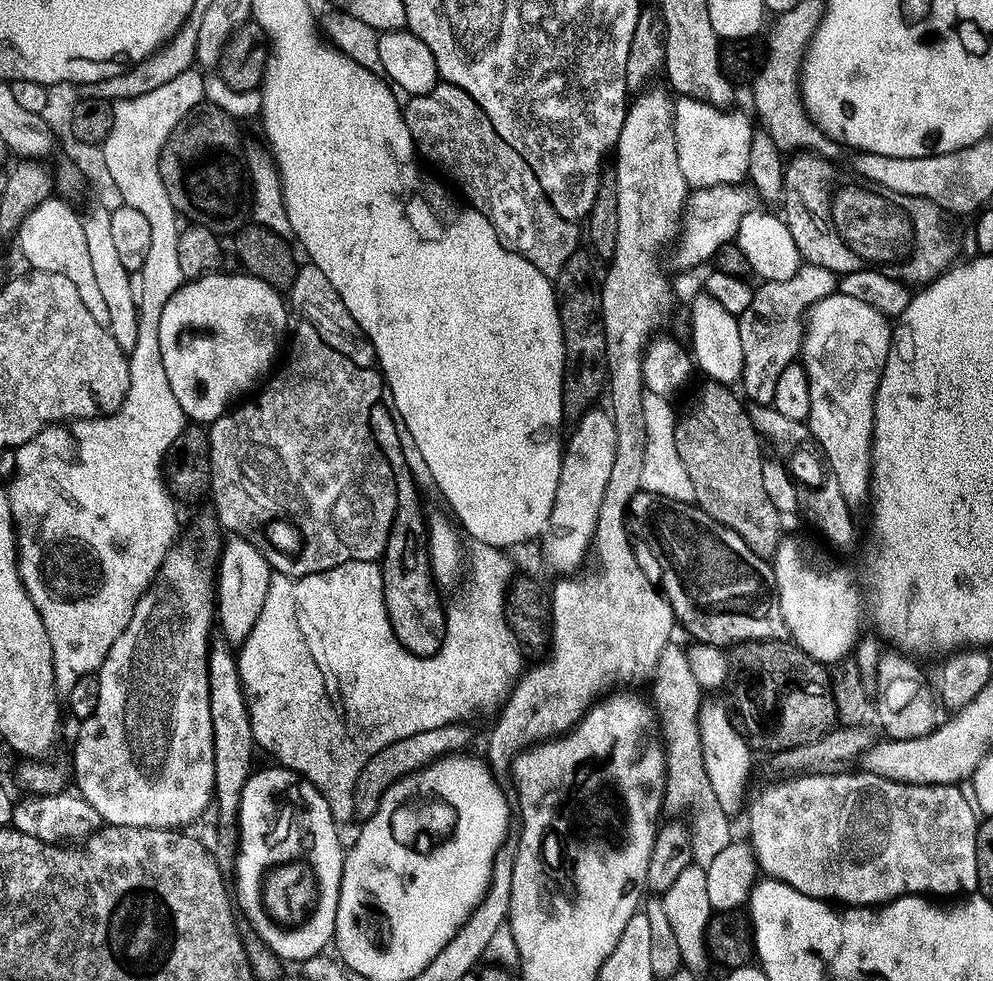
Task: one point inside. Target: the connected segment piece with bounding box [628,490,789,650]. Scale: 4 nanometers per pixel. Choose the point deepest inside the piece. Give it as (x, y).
(722, 592)

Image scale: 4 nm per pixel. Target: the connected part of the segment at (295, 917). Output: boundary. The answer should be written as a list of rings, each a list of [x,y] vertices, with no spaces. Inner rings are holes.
[[[271,766],[272,768],[264,768],[253,771],[245,786],[242,787],[240,815],[239,815],[239,837],[235,847],[234,871],[236,870],[236,892],[234,888],[234,900],[244,911],[246,919],[252,923],[251,930],[254,936],[261,941],[277,957],[281,962],[287,960],[297,960],[303,962],[312,956],[321,955],[325,951],[324,948],[333,943],[336,934],[336,911],[338,910],[338,898],[340,897],[340,883],[342,882],[342,870],[344,869],[344,857],[346,855],[345,845],[340,845],[340,836],[336,833],[338,821],[332,817],[330,806],[326,802],[326,798],[322,793],[305,780],[303,776],[299,776],[297,772],[292,772],[288,768],[279,766]]]

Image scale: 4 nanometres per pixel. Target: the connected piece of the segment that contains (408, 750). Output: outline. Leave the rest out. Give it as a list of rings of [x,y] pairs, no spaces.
[[[464,722],[438,726],[437,729],[424,730],[418,734],[410,734],[410,738],[402,738],[398,742],[390,742],[390,746],[382,746],[378,754],[362,766],[362,774],[358,774],[356,783],[356,805],[354,812],[361,821],[369,820],[382,798],[382,794],[396,780],[400,780],[409,772],[417,772],[425,764],[432,764],[440,757],[449,754],[460,754],[468,744],[468,728]]]

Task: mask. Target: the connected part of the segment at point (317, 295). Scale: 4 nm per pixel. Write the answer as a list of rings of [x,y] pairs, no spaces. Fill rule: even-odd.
[[[304,262],[297,267],[290,295],[292,295],[292,300],[290,296],[291,307],[293,309],[296,307],[304,315],[301,317],[316,327],[318,334],[331,348],[338,350],[346,358],[350,358],[350,362],[363,368],[373,367],[377,363],[376,351],[370,338],[362,330],[362,326],[358,326],[358,322],[354,322],[354,318],[350,318],[350,310],[346,310],[338,290],[334,290],[334,286],[330,286],[326,274],[322,274],[322,270],[318,270],[318,266],[314,266],[311,262]]]

